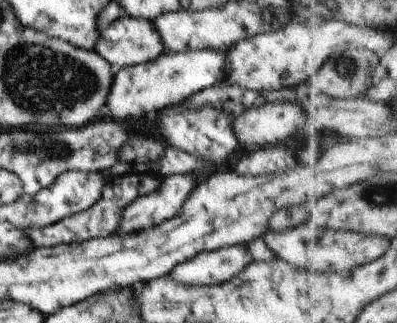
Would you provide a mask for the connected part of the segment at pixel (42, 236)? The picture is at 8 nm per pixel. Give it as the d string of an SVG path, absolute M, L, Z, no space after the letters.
M133 169L127 174L118 177L108 178L103 185L100 199L92 207L80 211L75 215L63 218L61 221L48 225L47 227L26 227L23 228L24 235L30 239L33 248L55 247L58 245L67 245L70 243L83 243L88 239L104 238L113 235L120 223L120 215L124 207L130 205L134 199L141 198L148 193L152 193L160 185L162 177L158 174L145 171L143 169Z

